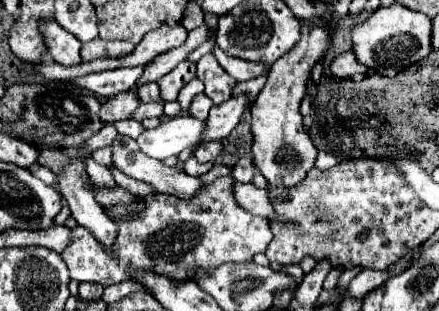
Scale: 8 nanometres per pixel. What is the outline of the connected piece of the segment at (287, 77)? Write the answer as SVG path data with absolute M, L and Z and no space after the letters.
M304 20L302 40L296 44L296 48L292 48L292 52L288 52L288 56L282 56L280 60L276 60L276 64L272 64L268 82L254 100L254 106L250 108L252 136L254 136L254 144L252 144L254 164L268 180L268 184L274 188L278 186L290 188L300 184L314 166L318 150L302 126L300 102L306 94L306 78L312 66L324 56L328 46L330 46L328 20L324 20L322 26L308 24Z

